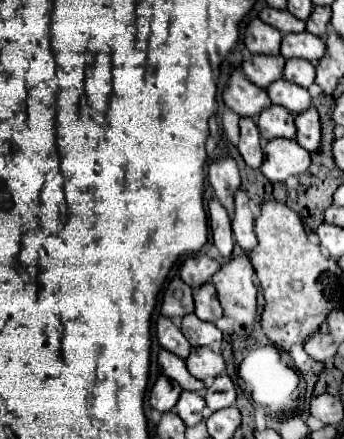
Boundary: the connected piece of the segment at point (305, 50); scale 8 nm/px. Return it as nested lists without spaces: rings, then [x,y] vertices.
[[[289,33],[289,35],[283,35],[283,41],[281,41],[281,55],[285,59],[291,59],[291,57],[303,57],[303,59],[309,59],[309,61],[317,61],[321,59],[325,53],[325,43],[321,37],[313,37],[313,33]]]

